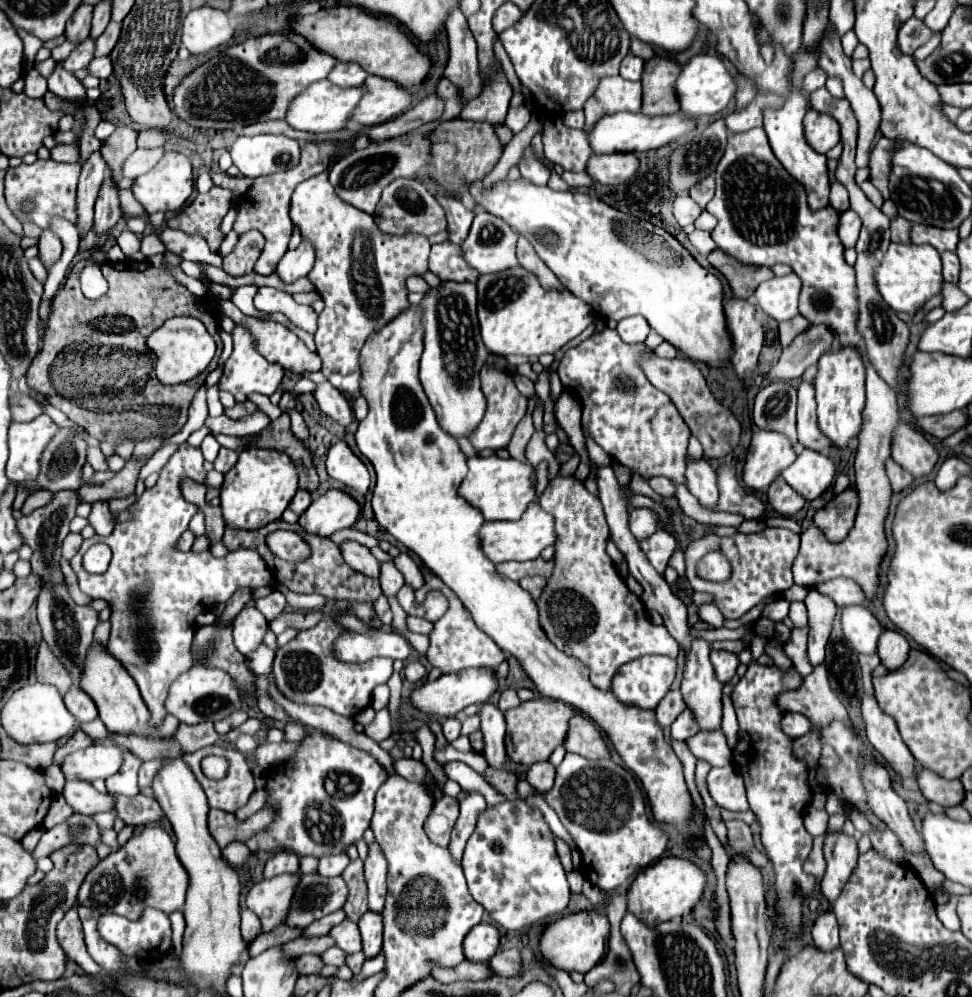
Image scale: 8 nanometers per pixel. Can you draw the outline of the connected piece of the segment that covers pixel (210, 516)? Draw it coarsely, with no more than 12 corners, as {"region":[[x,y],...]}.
{"region":[[201,507],[205,515],[205,535],[209,545],[225,531],[221,507]]}

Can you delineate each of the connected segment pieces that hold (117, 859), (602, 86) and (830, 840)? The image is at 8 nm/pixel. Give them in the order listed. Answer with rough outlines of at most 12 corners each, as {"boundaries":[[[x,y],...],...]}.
{"boundaries":[[[159,825],[87,873],[77,903],[135,921],[183,909],[189,875]],[[603,77],[587,99],[585,131],[619,111],[639,113],[641,83]],[[827,831],[821,891],[835,901],[859,857],[857,841]]]}

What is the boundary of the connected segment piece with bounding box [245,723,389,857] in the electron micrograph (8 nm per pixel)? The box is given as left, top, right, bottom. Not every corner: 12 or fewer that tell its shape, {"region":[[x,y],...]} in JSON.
{"region":[[307,737],[267,777],[275,819],[253,853],[345,851],[389,777],[369,753]]}

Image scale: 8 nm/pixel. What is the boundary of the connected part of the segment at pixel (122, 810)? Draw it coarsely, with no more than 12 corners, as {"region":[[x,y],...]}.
{"region":[[113,795],[113,811],[125,825],[157,823],[157,801]]}

